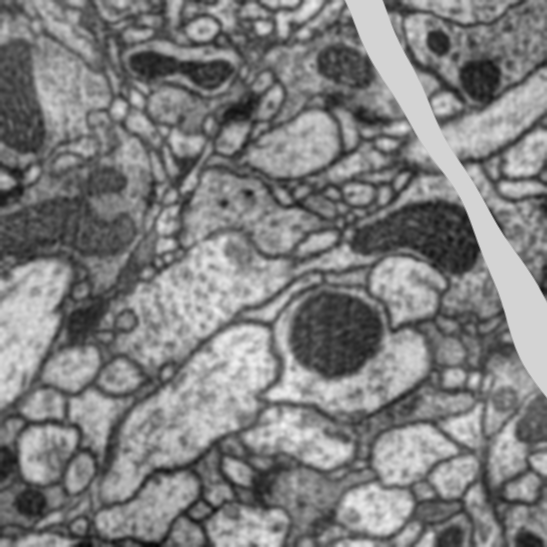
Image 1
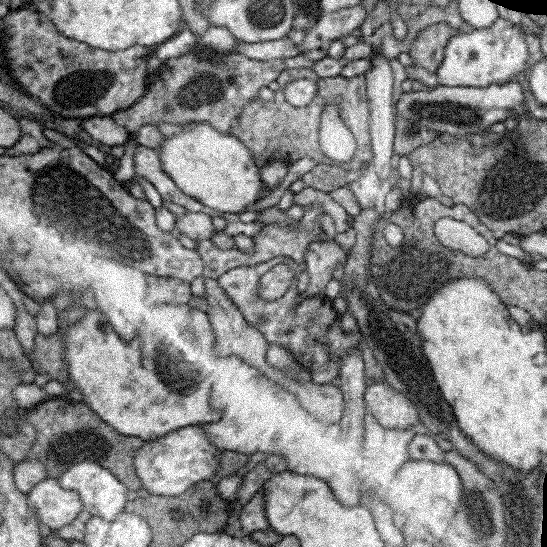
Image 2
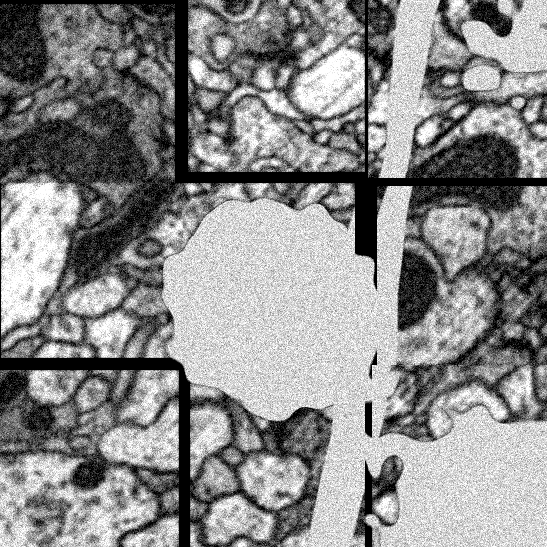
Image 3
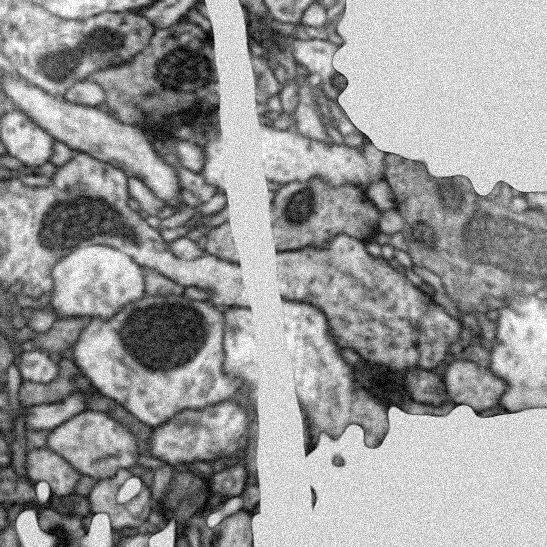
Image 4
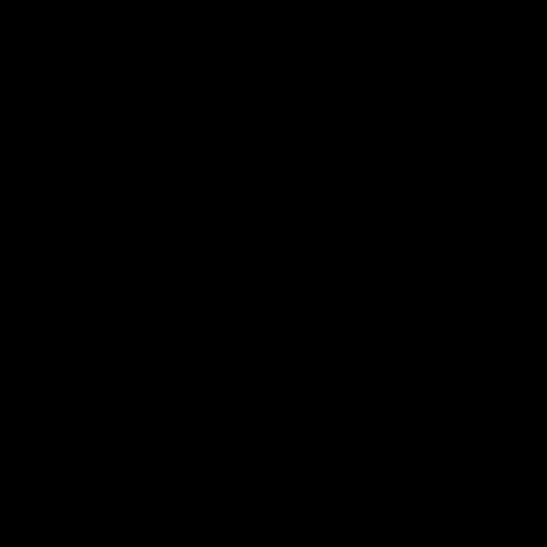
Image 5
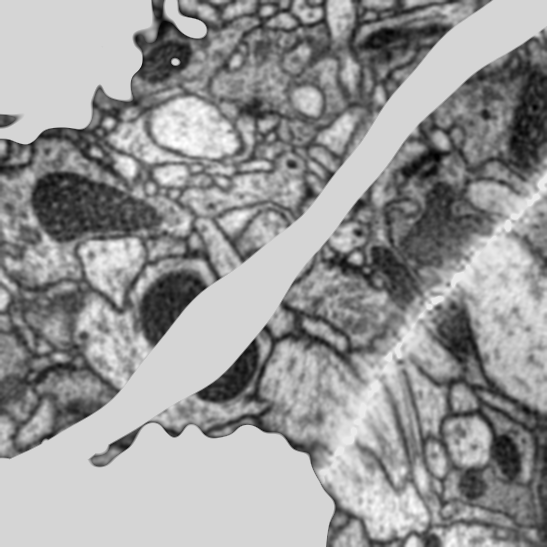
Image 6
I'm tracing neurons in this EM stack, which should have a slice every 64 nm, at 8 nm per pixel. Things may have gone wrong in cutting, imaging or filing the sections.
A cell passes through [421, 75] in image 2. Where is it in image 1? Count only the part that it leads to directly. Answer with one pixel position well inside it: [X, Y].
[154, 21]

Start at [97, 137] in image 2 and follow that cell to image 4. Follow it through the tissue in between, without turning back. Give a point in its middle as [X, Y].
[87, 94]

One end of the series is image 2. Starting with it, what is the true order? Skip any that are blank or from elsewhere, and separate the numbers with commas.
2, 6, 3, 1, 4

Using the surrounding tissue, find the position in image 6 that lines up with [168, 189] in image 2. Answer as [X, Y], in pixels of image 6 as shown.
[151, 152]

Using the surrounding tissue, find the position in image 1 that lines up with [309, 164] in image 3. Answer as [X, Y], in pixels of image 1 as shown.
[277, 228]

